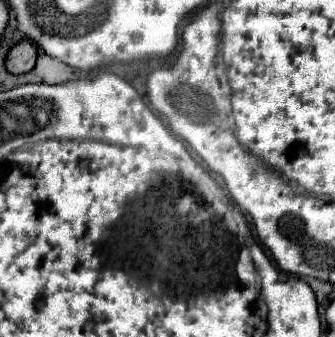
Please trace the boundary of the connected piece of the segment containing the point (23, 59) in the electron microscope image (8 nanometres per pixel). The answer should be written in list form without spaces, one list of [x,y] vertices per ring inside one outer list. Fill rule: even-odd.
[[[25,38],[11,48],[7,56],[7,70],[11,74],[25,74],[35,66],[35,60],[37,60],[37,44]]]

